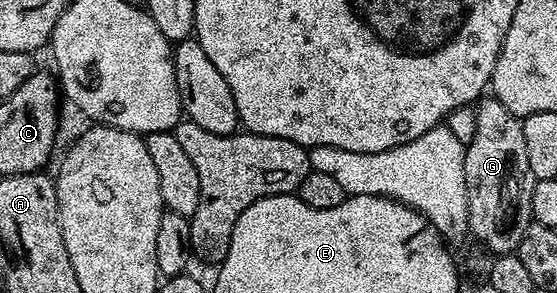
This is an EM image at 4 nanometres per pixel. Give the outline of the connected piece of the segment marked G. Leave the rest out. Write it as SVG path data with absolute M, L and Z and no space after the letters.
M488 97L476 107L478 130L474 141L466 144L464 164L466 165L466 189L468 190L468 230L475 242L483 243L493 255L511 255L517 250L531 225L530 197L534 194L536 178L530 173L530 160L526 154L526 137L522 137L522 122L506 105L494 97Z

